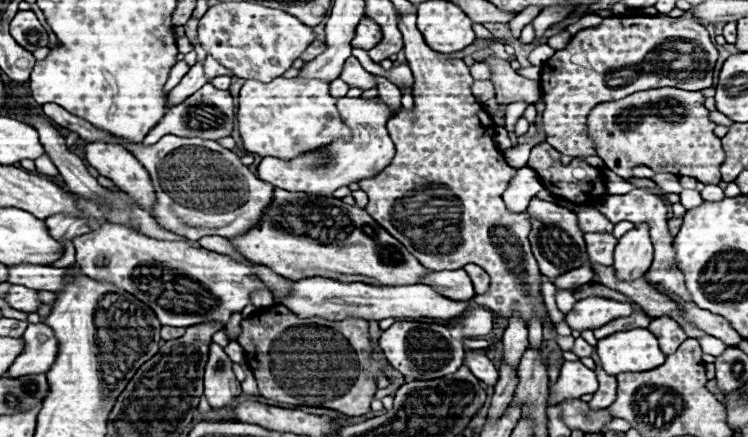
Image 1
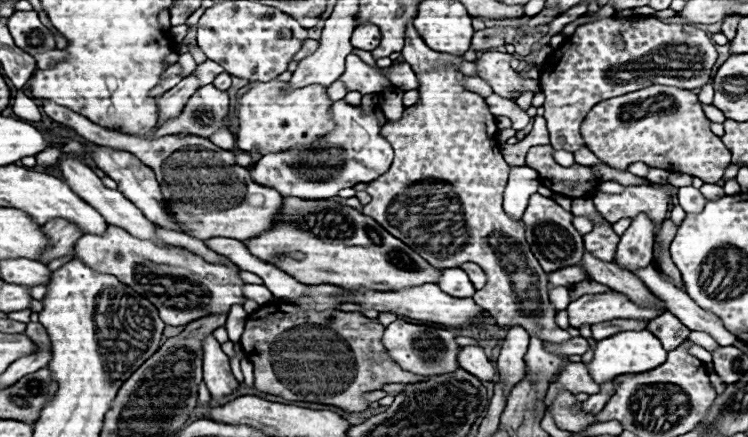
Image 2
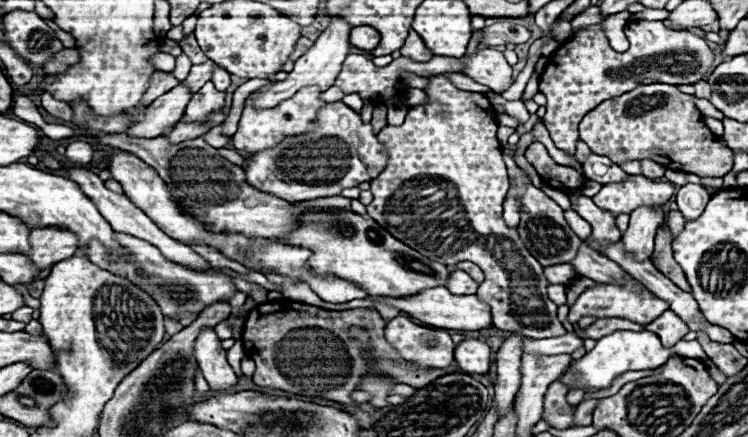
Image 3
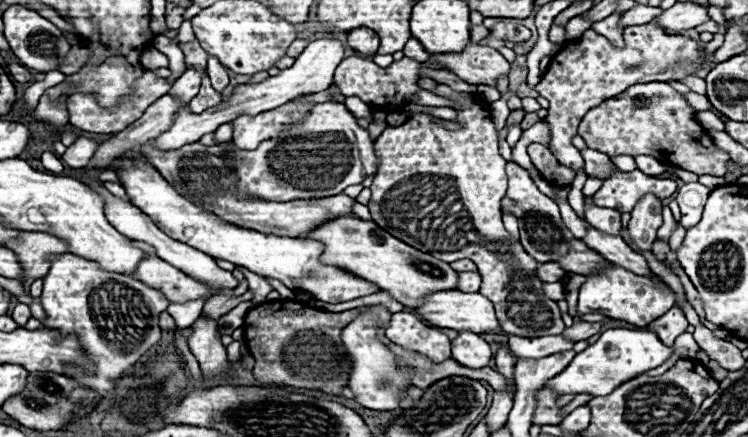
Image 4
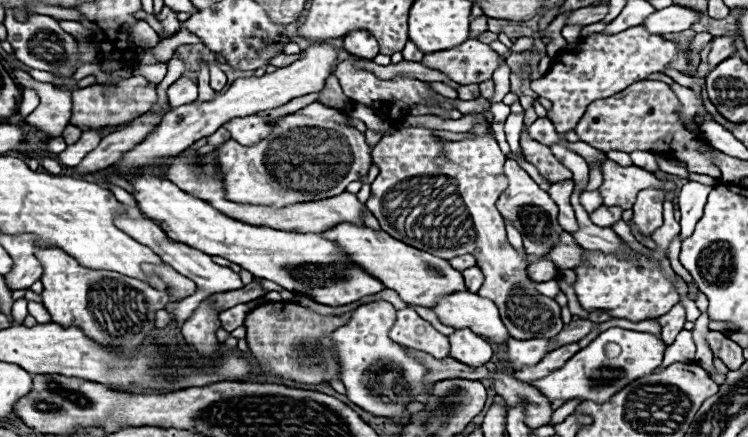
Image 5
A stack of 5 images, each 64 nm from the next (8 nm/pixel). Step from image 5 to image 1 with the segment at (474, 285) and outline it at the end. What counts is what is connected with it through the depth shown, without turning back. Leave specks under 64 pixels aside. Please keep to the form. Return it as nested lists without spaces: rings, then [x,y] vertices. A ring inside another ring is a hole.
[[[462,268],[438,270],[438,272],[430,270],[430,274],[426,274],[422,282],[426,282],[428,286],[434,286],[434,290],[438,290],[438,294],[442,294],[444,298],[454,298],[454,302],[468,302],[476,296],[472,280]]]

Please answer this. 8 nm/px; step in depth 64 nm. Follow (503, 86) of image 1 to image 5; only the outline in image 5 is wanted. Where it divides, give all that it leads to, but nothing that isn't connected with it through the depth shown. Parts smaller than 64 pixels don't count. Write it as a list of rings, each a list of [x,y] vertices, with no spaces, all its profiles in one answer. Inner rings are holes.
[[[466,40],[458,48],[426,54],[422,64],[448,74],[458,84],[480,84],[492,80],[494,70],[506,62],[488,44]]]

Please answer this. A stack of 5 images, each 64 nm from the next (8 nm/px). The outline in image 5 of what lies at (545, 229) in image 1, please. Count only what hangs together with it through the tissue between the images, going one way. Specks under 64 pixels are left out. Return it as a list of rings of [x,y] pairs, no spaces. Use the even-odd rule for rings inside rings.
[[[506,160],[504,174],[508,178],[508,188],[498,198],[496,208],[500,210],[500,214],[504,218],[512,220],[512,224],[522,232],[522,236],[526,240],[526,246],[524,246],[526,254],[532,258],[544,258],[546,250],[550,250],[550,246],[556,246],[560,240],[560,234],[562,234],[562,226],[558,224],[558,206],[548,196],[548,192],[538,188],[538,184],[528,176],[526,170],[522,170],[518,166],[516,160]]]

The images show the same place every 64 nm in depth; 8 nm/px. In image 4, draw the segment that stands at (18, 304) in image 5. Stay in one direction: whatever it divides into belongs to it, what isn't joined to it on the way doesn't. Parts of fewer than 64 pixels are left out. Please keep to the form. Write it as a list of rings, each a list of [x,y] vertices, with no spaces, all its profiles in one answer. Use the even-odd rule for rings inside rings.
[[[17,303],[12,311],[11,318],[16,320],[20,326],[24,326],[31,318],[29,306],[23,303]]]

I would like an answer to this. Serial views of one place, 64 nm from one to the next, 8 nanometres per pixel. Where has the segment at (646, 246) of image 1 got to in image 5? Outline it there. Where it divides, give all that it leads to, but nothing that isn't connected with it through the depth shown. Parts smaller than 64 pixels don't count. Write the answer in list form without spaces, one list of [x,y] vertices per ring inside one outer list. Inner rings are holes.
[[[648,188],[642,190],[638,194],[638,200],[634,204],[634,216],[632,216],[632,224],[636,226],[636,230],[650,238],[650,234],[662,226],[662,202],[664,202],[664,192],[656,190],[656,188]]]

